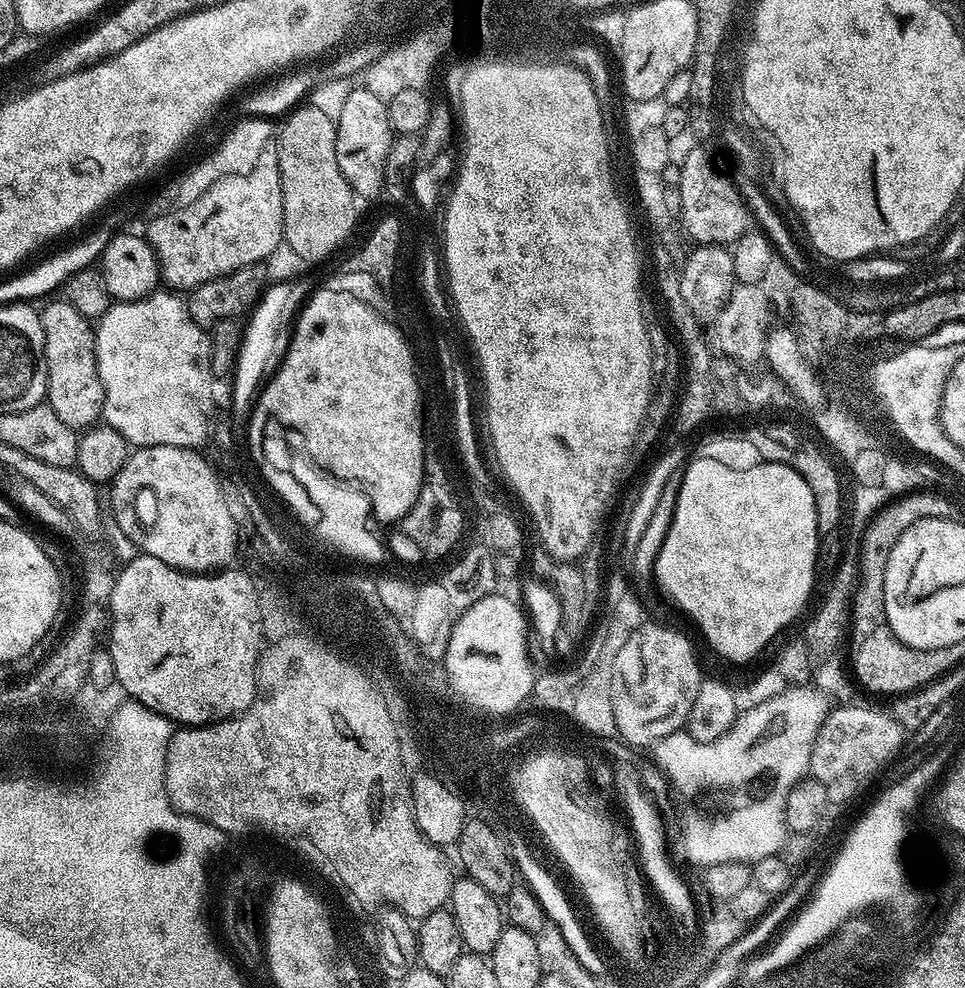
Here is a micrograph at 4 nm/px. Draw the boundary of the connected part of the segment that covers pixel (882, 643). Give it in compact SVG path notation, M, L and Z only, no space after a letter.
M887 626L874 630L868 638L857 643L854 649L856 653L852 656L852 668L856 671L855 683L868 692L872 691L876 696L888 696L887 698L914 692L933 680L939 680L938 670L944 671L946 664L942 662L948 660L946 648L914 650L901 642Z

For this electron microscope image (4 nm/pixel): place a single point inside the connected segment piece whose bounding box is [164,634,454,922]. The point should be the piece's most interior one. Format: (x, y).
(315, 750)

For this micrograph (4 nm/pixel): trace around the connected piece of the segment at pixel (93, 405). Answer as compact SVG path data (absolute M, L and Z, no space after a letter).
M67 298L49 299L45 308L39 309L42 330L44 331L44 357L48 375L48 395L46 402L73 430L87 430L97 423L104 414L104 387L96 365L96 342L94 328L87 316L80 313Z

